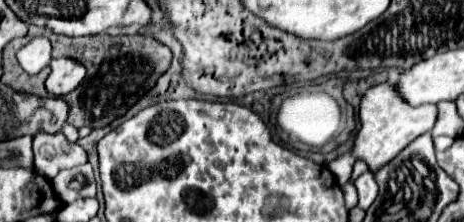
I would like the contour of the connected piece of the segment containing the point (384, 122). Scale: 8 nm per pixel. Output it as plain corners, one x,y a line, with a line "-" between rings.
387,81
387,83
371,87
363,95
361,109
359,109
359,119
361,119
361,127
359,127
359,133
355,137
353,151
329,163
329,169
333,171
333,175
335,175
335,179
337,179
339,185
345,185
351,179
353,163
357,159
367,161
369,169
375,173
385,163
389,163
391,159
395,159
397,153
401,153
401,149
405,149
405,145
409,145
411,141
415,141
421,133
429,133
433,129
435,121
437,121
437,105
419,105
419,107
413,107
413,105
405,103
405,99
397,93
395,83

